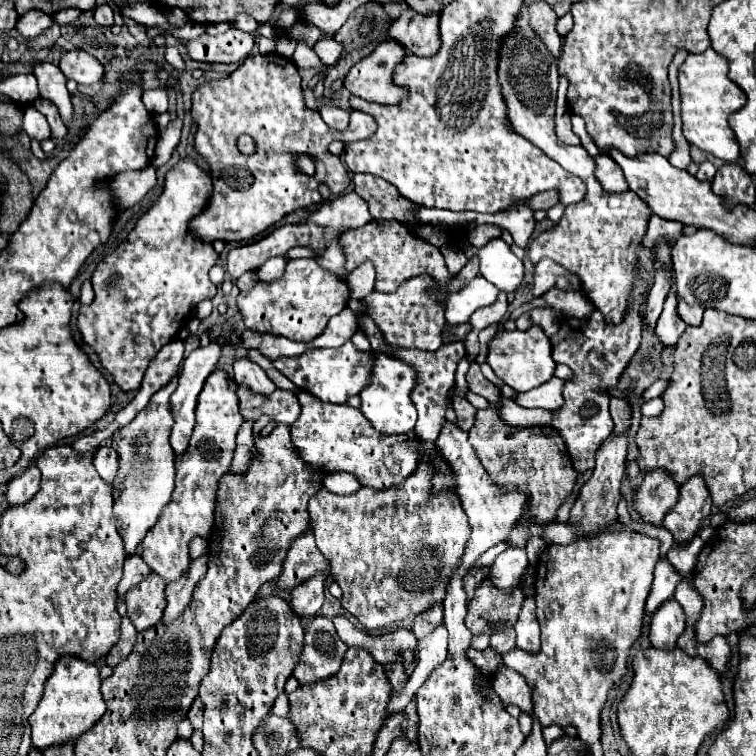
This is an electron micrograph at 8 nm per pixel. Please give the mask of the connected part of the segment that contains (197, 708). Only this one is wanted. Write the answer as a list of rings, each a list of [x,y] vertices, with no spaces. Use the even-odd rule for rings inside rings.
[[[196,697],[194,699],[194,703],[192,703],[192,707],[190,707],[190,711],[188,711],[188,721],[192,723],[192,729],[196,731],[196,729],[200,729],[202,727],[202,701]]]

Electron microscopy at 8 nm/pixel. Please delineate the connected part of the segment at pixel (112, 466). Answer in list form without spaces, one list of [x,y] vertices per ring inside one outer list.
[[[100,447],[94,457],[94,467],[106,483],[114,483],[118,475],[118,453],[114,447]]]

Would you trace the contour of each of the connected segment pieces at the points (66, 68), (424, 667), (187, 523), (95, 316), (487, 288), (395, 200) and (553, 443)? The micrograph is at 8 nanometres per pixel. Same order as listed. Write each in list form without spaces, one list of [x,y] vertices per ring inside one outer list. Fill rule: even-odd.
[[[82,49],[62,53],[60,69],[68,79],[74,79],[80,85],[94,85],[104,77],[104,67],[100,61]]]
[[[438,625],[430,635],[418,641],[418,663],[404,683],[402,691],[394,689],[394,697],[390,697],[390,713],[386,717],[398,713],[398,709],[404,709],[420,689],[420,685],[426,681],[426,677],[446,659],[446,645],[448,645],[448,633],[444,625]]]
[[[224,369],[210,373],[196,405],[196,427],[190,445],[182,457],[176,457],[176,487],[170,503],[158,517],[156,527],[146,533],[142,541],[142,559],[158,573],[166,583],[180,579],[188,565],[188,545],[194,537],[208,537],[214,525],[214,493],[218,491],[220,477],[228,471],[234,449],[236,433],[242,425],[242,415],[236,397],[238,385],[228,377]]]
[[[192,159],[178,161],[166,173],[166,185],[156,205],[138,219],[128,239],[120,243],[114,253],[106,255],[92,275],[94,301],[88,307],[80,307],[78,329],[82,333],[84,343],[96,351],[102,367],[114,377],[122,391],[140,389],[148,363],[164,345],[176,339],[178,331],[192,319],[194,305],[202,299],[212,299],[216,295],[216,285],[210,281],[208,271],[212,265],[216,265],[220,255],[214,251],[210,243],[204,243],[190,231],[190,221],[204,209],[204,205],[208,205],[210,193],[212,193],[210,173],[204,171]]]
[[[476,275],[466,289],[454,293],[454,297],[446,299],[446,321],[450,325],[458,323],[468,323],[470,315],[478,307],[488,307],[492,305],[500,295],[500,289],[486,281],[482,275]]]
[[[362,173],[354,175],[354,185],[356,185],[354,191],[368,203],[370,215],[374,219],[408,219],[414,223],[414,217],[410,213],[414,203],[400,197],[394,185],[374,175]]]
[[[496,409],[476,411],[476,421],[468,431],[468,441],[476,449],[476,455],[490,479],[502,489],[528,491],[532,497],[532,515],[536,519],[517,523],[510,532],[508,541],[512,547],[526,547],[530,537],[529,528],[535,521],[554,521],[558,507],[570,495],[578,473],[572,467],[566,445],[556,429],[550,427],[510,427],[502,423]],[[546,429],[546,433],[544,433]]]

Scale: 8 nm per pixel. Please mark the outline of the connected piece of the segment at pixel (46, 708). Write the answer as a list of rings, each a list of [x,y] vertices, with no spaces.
[[[62,657],[54,667],[54,675],[46,681],[44,695],[30,715],[28,723],[32,729],[32,747],[44,751],[52,745],[76,743],[78,737],[90,731],[90,725],[98,723],[106,713],[106,703],[100,693],[100,671],[92,663],[76,657]]]

